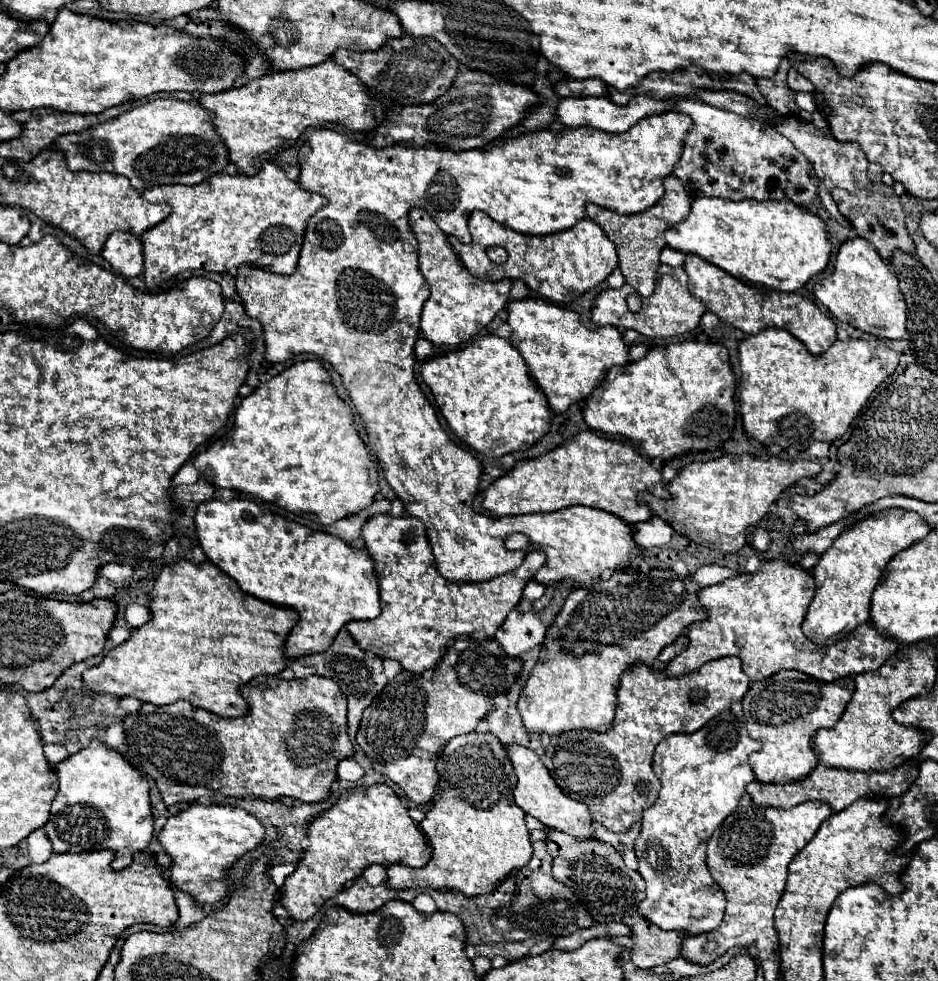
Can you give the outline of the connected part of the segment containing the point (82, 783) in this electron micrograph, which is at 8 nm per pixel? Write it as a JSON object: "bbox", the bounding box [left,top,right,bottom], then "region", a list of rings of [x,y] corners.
{"bbox":[45,739,153,869],"region":[[[93,739],[89,747],[77,751],[55,765],[59,777],[59,793],[51,807],[51,817],[45,831],[53,843],[55,853],[81,851],[115,851],[113,869],[125,869],[133,855],[145,851],[153,839],[153,813],[147,779],[133,769],[133,765],[117,751]]]}

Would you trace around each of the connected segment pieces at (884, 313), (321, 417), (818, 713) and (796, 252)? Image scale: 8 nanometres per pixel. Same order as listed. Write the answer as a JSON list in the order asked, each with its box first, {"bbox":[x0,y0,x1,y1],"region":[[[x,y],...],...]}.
[{"bbox":[815,237,907,339],"region":[[[861,237],[849,239],[841,245],[835,271],[815,285],[815,297],[833,313],[835,319],[869,335],[883,339],[901,339],[905,335],[907,305],[899,281],[877,255],[875,247]]]},{"bbox":[195,361,379,525],"region":[[[303,361],[287,367],[271,381],[245,397],[235,413],[229,437],[215,441],[195,457],[195,467],[217,487],[257,495],[293,513],[307,513],[313,521],[329,525],[367,509],[379,491],[377,465],[355,427],[351,407],[337,395],[337,389],[319,361]]]},{"bbox":[743,671,853,783],"region":[[[779,671],[769,679],[751,683],[751,689],[743,697],[743,713],[749,735],[763,743],[761,751],[749,757],[757,781],[795,783],[809,775],[819,763],[811,747],[813,735],[839,721],[853,691],[853,677],[825,683],[799,671]]]},{"bbox":[665,197,831,291],"region":[[[697,197],[691,203],[691,213],[671,229],[665,231],[665,241],[669,247],[693,253],[703,257],[705,261],[717,265],[719,269],[727,271],[729,275],[745,281],[745,283],[759,283],[775,291],[799,291],[811,277],[823,273],[829,265],[831,255],[831,241],[825,223],[811,213],[809,209],[803,209],[801,205],[795,205],[793,201],[727,201],[719,197]]]}]

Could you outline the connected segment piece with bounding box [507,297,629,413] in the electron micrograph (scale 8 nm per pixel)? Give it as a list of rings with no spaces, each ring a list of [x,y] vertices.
[[[537,297],[509,301],[507,311],[507,323],[513,331],[509,341],[525,359],[533,379],[545,391],[549,407],[555,413],[565,413],[571,403],[589,397],[611,367],[629,363],[623,333],[611,325],[597,327],[591,321],[583,321],[579,313]]]

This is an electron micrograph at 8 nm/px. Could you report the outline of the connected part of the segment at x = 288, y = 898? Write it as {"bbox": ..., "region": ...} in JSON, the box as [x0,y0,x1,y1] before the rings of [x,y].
{"bbox":[281,785,433,921],"region":[[[387,785],[355,787],[341,793],[331,809],[309,823],[307,835],[311,847],[303,853],[297,871],[285,879],[281,889],[281,903],[297,921],[313,917],[327,899],[357,879],[369,865],[401,863],[423,867],[433,853],[421,827],[409,817],[403,801]]]}

